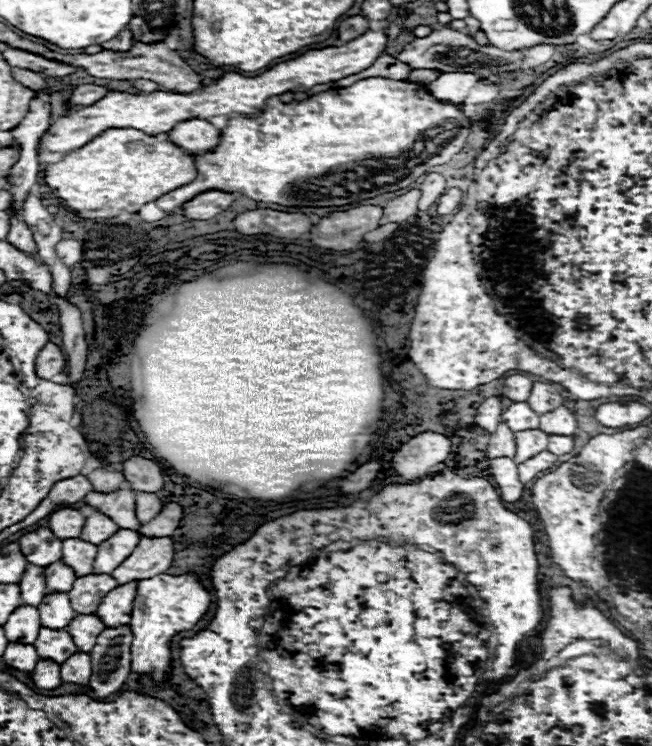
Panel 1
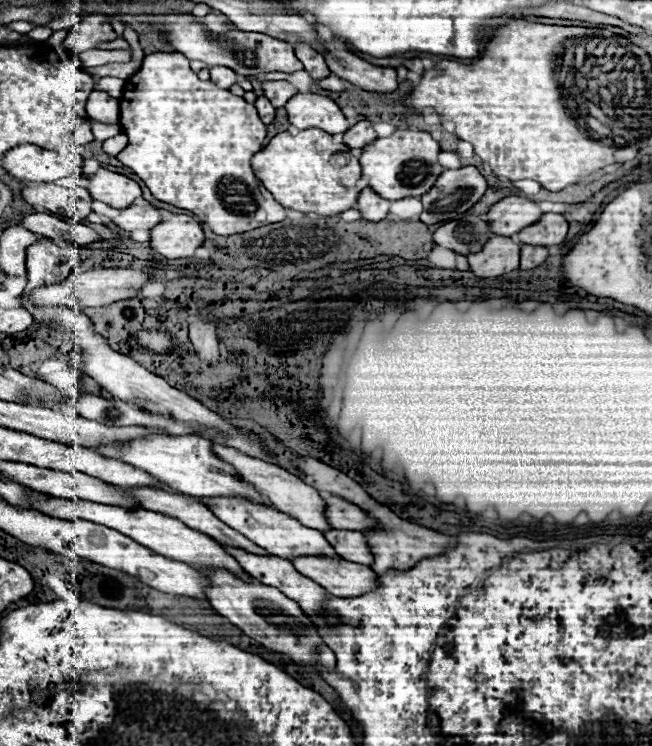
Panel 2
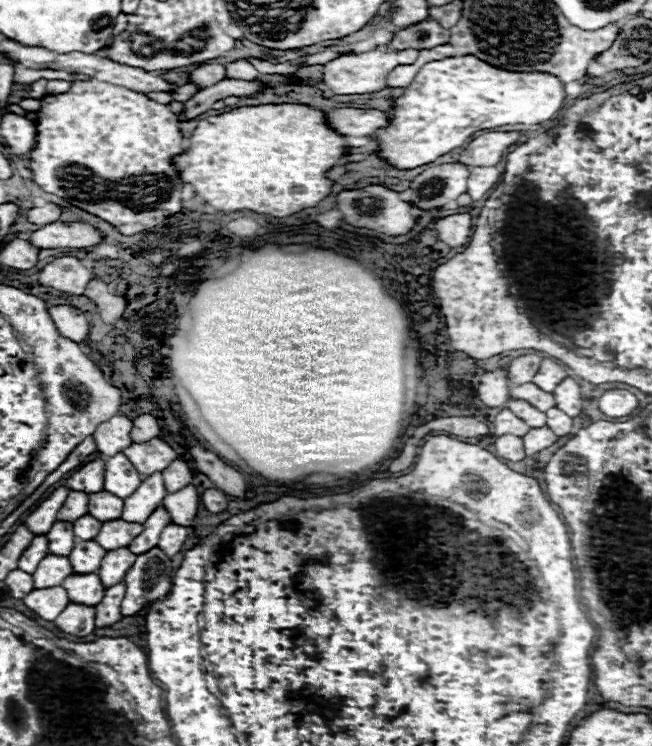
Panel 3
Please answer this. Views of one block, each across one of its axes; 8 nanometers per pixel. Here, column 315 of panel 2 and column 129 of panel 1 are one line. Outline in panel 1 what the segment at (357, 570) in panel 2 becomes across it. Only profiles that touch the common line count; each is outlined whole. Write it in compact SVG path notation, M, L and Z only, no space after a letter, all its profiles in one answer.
M140 536L136 550L130 554L126 562L122 562L112 572L112 576L118 580L118 584L152 578L156 574L164 574L172 566L172 558L174 558L172 538Z

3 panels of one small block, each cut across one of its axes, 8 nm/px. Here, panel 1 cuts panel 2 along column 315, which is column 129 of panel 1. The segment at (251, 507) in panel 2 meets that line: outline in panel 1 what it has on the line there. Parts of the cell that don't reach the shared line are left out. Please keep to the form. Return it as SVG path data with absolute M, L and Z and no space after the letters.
M118 530L108 542L102 542L98 546L96 562L94 562L94 574L112 574L138 546L140 534L136 530Z

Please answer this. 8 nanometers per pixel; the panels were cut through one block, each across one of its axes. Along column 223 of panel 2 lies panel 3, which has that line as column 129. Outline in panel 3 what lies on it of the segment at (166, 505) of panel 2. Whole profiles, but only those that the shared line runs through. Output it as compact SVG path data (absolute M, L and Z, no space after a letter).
M118 518L116 522L104 522L100 534L94 538L104 550L114 550L120 546L128 546L140 532L144 530L138 522L124 522Z

